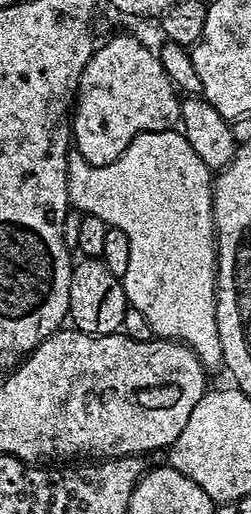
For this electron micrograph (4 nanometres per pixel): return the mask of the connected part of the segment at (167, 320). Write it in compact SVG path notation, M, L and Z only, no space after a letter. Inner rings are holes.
M172 129L161 132L143 132L140 135L134 137L134 140L127 145L126 151L115 161L109 165L95 165L88 164L87 161L83 159L81 155L76 153L70 154L69 156L69 176L67 177L67 189L69 190L69 201L74 208L78 207L78 212L84 213L86 215L94 215L99 217L105 224L109 227L114 227L115 229L123 229L123 233L127 233L127 241L131 244L131 258L129 264L127 265L127 273L121 278L121 284L125 287L125 297L128 306L139 309L139 313L143 313L143 317L147 317L147 322L151 324L151 329L153 330L154 336L163 339L176 339L178 343L186 343L186 345L194 351L199 357L199 361L207 369L213 369L213 367L220 368L222 366L221 358L223 357L223 349L219 345L219 325L217 324L217 237L213 230L213 179L211 178L211 172L207 165L203 165L203 161L199 161L199 157L195 154L195 149L191 149L191 145L187 140L185 140L184 134L180 130Z

